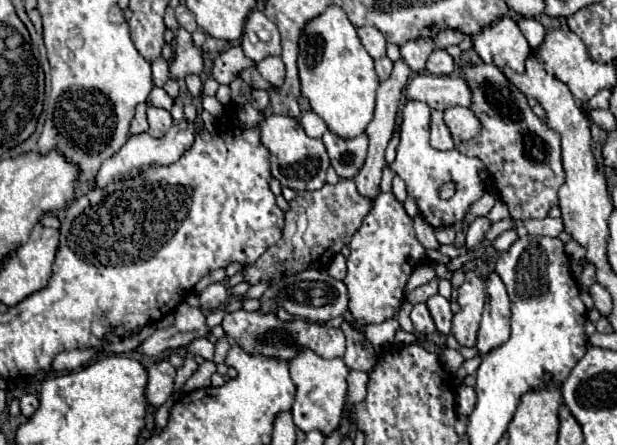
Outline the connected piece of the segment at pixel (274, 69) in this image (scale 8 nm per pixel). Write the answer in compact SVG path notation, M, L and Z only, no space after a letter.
M266 56L256 64L256 70L262 74L264 80L268 80L272 86L280 86L284 82L284 62L278 56Z

